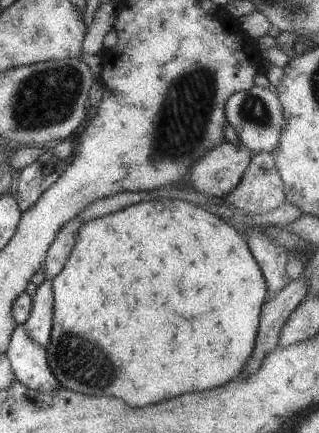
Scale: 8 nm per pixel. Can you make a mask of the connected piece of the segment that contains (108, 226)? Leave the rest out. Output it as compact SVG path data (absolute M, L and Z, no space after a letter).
M157 199L138 202L127 206L124 210L106 214L102 218L94 218L82 222L76 232L72 250L52 282L52 319L48 346L45 356L48 369L58 383L70 392L84 396L114 396L126 402L128 406L142 407L155 404L183 393L206 391L234 379L243 370L246 360L255 346L255 338L259 326L261 307L266 302L266 283L258 264L243 239L241 233L228 226L220 217L210 214L207 208L200 207L184 200Z

